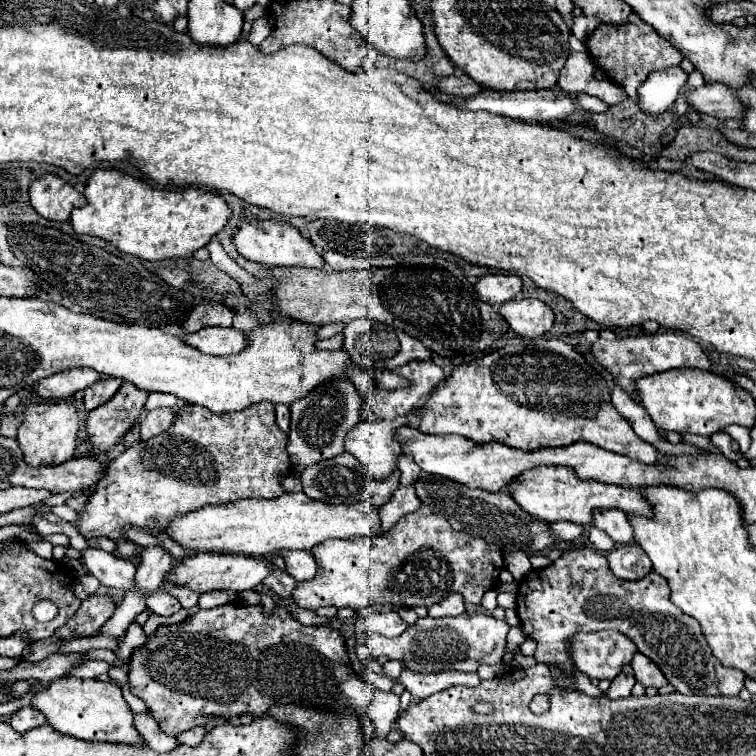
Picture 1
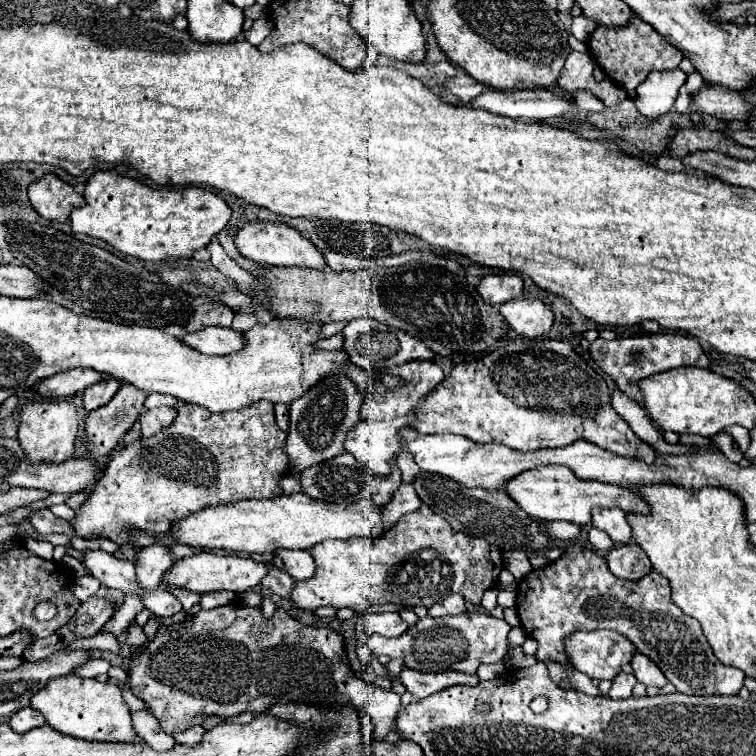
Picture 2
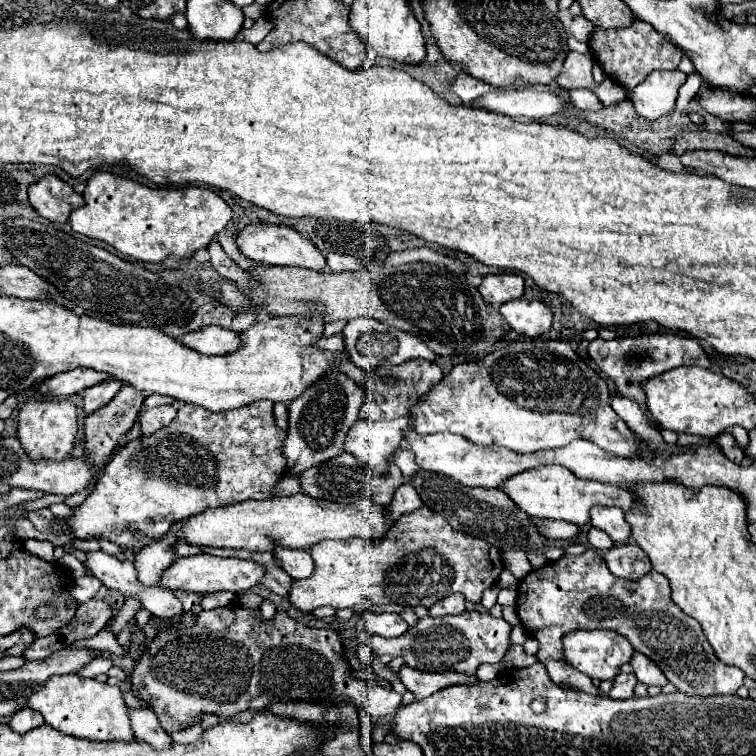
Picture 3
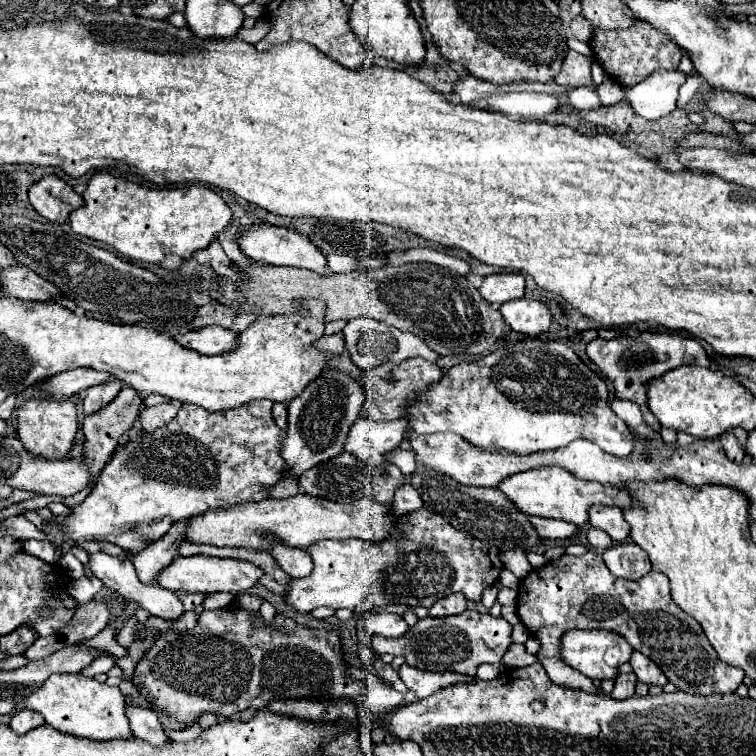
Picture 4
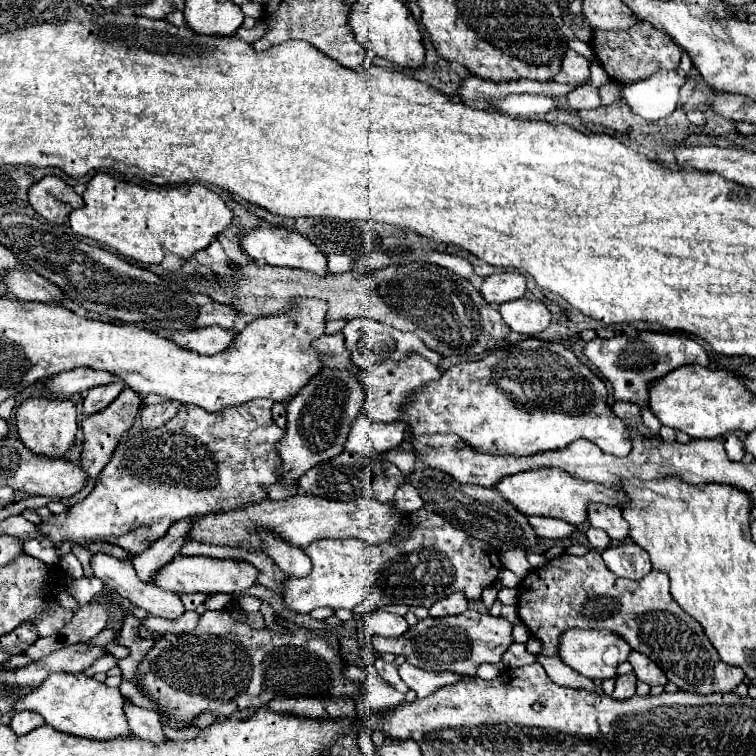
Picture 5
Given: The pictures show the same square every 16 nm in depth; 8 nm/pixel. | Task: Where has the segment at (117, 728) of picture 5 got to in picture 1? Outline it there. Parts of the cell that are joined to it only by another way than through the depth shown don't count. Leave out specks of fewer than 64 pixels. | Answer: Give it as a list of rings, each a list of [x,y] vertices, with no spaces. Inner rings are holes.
[[[62,676],[52,680],[46,690],[38,692],[32,700],[48,720],[48,724],[68,736],[94,740],[94,742],[122,742],[122,744],[144,744],[132,724],[132,710],[126,704],[118,684],[100,680],[82,680],[74,676]]]

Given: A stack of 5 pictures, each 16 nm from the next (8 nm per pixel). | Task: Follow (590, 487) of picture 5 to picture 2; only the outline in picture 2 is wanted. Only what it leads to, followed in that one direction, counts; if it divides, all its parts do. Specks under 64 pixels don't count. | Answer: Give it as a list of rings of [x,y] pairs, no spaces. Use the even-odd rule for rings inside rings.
[[[540,466],[528,472],[522,472],[514,478],[510,478],[504,484],[504,490],[508,496],[532,518],[540,520],[566,520],[574,522],[578,526],[584,526],[590,522],[590,510],[594,506],[602,508],[622,508],[624,512],[648,512],[646,504],[640,500],[640,496],[630,488],[620,488],[612,484],[600,484],[592,480],[580,480],[574,476],[574,472],[568,472],[564,466]]]

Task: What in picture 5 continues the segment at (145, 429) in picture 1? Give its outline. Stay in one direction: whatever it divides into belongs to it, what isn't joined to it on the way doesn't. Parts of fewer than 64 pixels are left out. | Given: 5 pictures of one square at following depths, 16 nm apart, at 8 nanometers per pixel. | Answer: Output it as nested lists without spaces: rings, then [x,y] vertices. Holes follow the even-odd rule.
[[[164,400],[160,404],[144,404],[140,410],[140,418],[142,418],[142,426],[152,430],[162,426],[164,422],[168,422],[172,416],[176,416],[180,404],[174,400]]]

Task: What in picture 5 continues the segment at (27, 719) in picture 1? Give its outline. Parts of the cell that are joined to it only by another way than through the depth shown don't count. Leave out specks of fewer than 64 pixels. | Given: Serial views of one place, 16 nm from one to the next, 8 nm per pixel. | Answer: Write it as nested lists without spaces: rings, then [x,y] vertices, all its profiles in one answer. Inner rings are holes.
[[[16,712],[14,714],[14,718],[12,718],[12,722],[10,722],[10,728],[18,734],[18,736],[22,736],[22,734],[28,734],[30,730],[34,730],[34,728],[38,728],[38,726],[42,726],[44,724],[44,718],[40,716],[40,714],[36,714],[36,712]]]

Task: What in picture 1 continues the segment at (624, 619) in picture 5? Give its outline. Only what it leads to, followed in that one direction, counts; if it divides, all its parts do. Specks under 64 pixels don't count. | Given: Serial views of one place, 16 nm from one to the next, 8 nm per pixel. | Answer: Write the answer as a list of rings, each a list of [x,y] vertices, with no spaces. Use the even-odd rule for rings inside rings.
[[[584,546],[580,552],[564,552],[556,562],[542,570],[532,570],[526,578],[518,582],[518,618],[522,624],[524,634],[534,634],[534,640],[538,642],[538,650],[534,658],[544,664],[558,664],[566,672],[574,670],[574,664],[568,658],[566,640],[574,636],[574,632],[596,632],[596,630],[616,630],[630,640],[634,640],[638,652],[646,654],[668,678],[668,682],[676,688],[680,694],[698,694],[698,696],[738,696],[744,688],[744,672],[736,668],[722,666],[716,656],[712,656],[712,650],[708,642],[702,636],[700,624],[686,616],[680,608],[676,608],[670,602],[670,588],[668,582],[656,574],[650,572],[648,576],[628,582],[612,576],[608,568],[608,560],[594,548]]]

